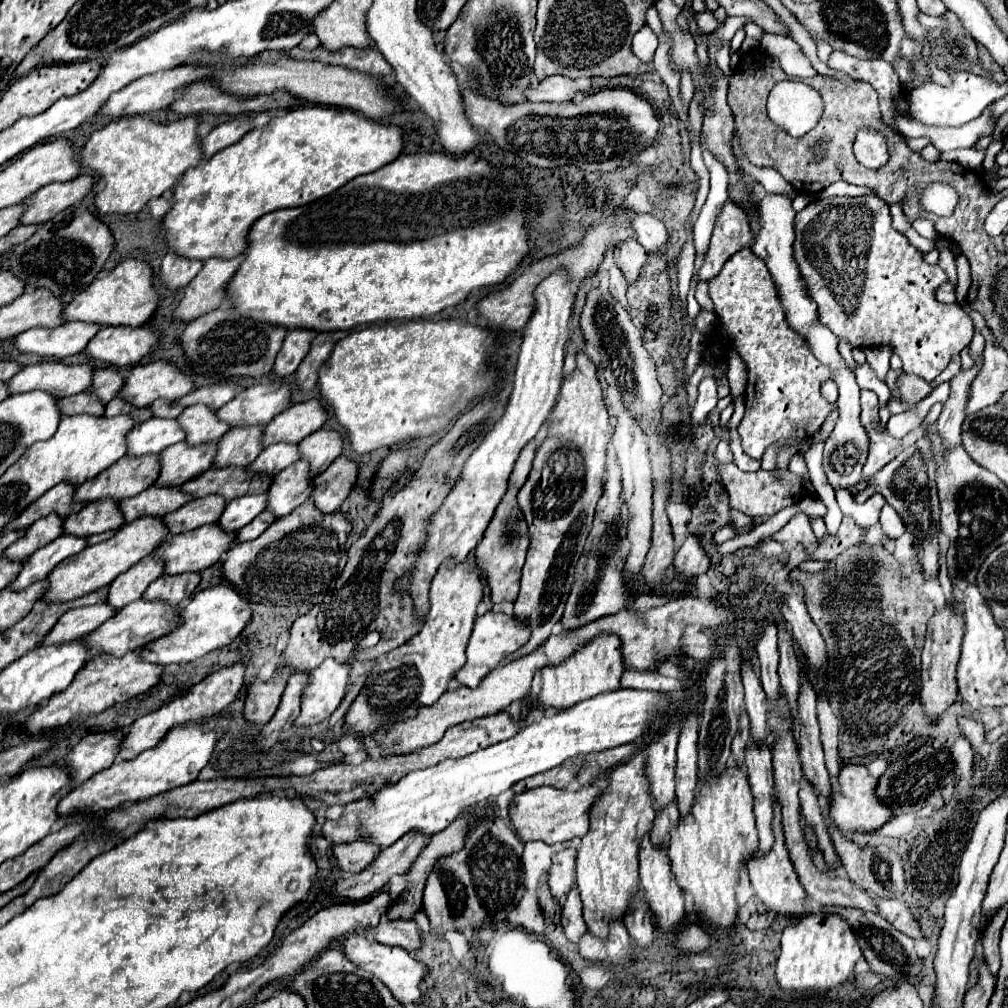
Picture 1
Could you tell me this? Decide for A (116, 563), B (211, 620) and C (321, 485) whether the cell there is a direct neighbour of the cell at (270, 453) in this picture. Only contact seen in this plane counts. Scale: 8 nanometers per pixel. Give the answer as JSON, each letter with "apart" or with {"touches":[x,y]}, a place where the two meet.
{"A":"apart","B":"apart","C":"apart"}

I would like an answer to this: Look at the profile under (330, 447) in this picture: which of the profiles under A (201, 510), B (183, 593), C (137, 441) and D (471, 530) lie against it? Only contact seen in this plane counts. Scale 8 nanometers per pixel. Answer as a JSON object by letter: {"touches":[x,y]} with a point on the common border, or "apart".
{"A":"apart","B":"apart","C":"apart","D":"apart"}

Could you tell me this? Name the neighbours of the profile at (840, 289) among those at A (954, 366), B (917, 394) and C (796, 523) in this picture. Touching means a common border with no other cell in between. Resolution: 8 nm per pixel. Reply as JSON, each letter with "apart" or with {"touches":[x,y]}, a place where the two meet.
{"A":{"touches":[944,368]},"B":{"touches":[917,375]},"C":"apart"}

